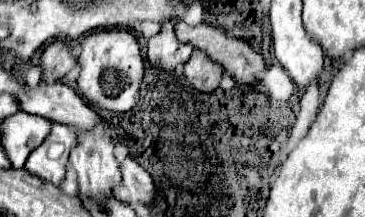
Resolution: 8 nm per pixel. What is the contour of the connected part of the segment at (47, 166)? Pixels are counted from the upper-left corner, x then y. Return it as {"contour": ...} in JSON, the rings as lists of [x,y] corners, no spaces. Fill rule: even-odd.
{"contour":[[[52,124],[50,134],[38,148],[30,152],[24,168],[28,168],[28,172],[32,174],[38,174],[46,182],[60,186],[60,182],[64,180],[68,154],[74,142],[76,142],[76,130],[72,126]]]}

